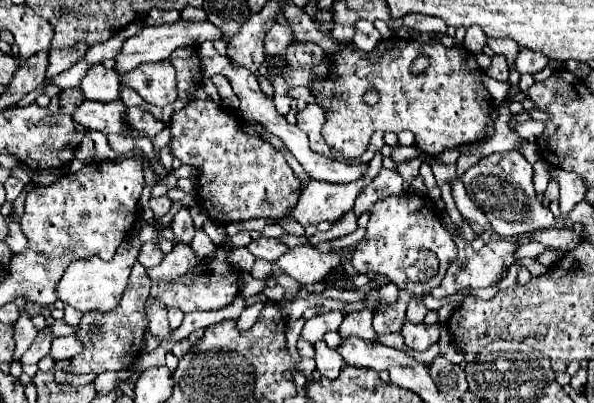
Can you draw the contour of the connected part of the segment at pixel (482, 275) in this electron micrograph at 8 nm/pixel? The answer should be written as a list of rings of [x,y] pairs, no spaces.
[[[453,229],[453,239],[455,239],[455,245],[457,245],[457,251],[459,253],[457,253],[455,261],[451,263],[451,267],[447,269],[441,285],[435,287],[435,289],[431,289],[431,295],[435,299],[451,297],[453,293],[457,293],[463,287],[473,287],[473,289],[477,289],[477,287],[491,287],[491,285],[495,285],[501,279],[501,275],[505,273],[505,269],[509,265],[513,265],[513,261],[515,261],[513,259],[515,243],[511,243],[511,241],[503,241],[503,239],[489,241],[481,251],[473,251],[471,243],[465,241],[457,229]]]

